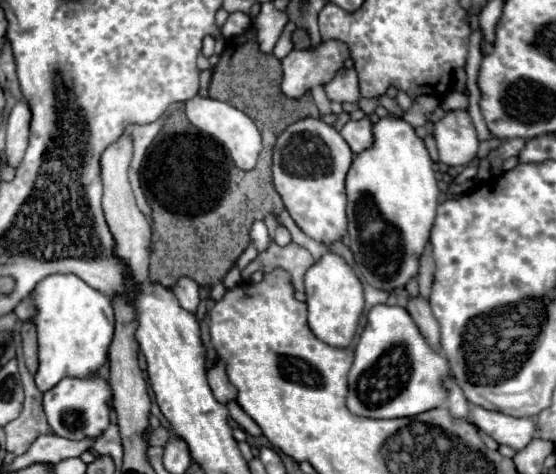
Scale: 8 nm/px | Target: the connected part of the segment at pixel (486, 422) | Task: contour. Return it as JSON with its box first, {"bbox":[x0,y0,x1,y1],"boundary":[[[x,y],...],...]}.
{"bbox":[472,406,536,450],"boundary":[[[472,406],[472,424],[514,450],[522,450],[536,436],[536,424],[530,418],[514,418],[482,406]]]}

